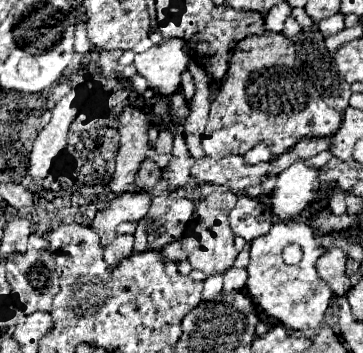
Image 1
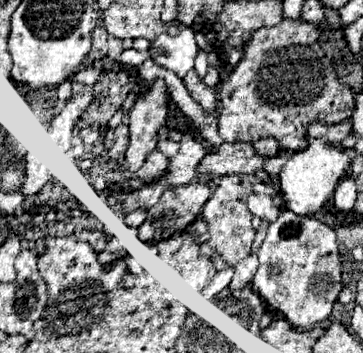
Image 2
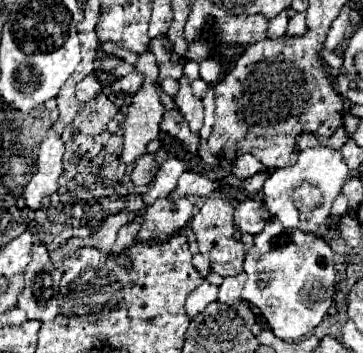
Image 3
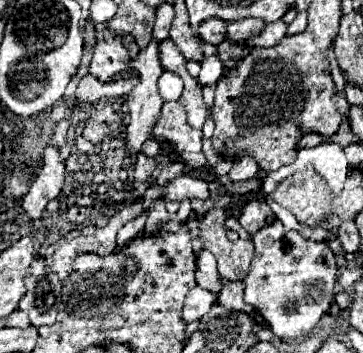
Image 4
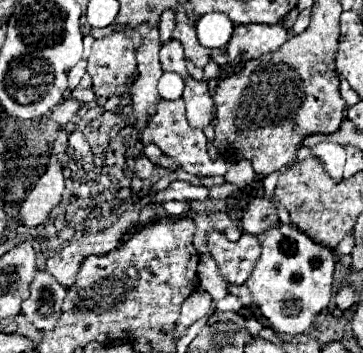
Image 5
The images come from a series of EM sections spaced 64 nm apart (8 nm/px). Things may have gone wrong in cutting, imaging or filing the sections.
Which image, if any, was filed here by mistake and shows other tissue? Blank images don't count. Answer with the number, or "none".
none

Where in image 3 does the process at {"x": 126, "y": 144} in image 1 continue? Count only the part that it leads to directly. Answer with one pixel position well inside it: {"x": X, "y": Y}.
{"x": 143, "y": 120}

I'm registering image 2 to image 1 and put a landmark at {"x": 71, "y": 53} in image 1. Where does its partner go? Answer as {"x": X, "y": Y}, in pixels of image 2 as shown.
{"x": 85, "y": 38}

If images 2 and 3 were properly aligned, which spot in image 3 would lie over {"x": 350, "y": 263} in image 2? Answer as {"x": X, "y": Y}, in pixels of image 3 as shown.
{"x": 342, "y": 272}

